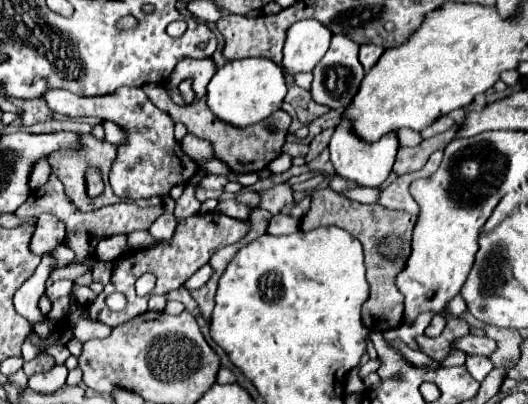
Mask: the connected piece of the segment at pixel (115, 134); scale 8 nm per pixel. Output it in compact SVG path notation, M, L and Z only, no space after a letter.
M102 123L102 125L104 125L104 131L106 131L106 141L118 145L118 143L122 141L122 137L124 137L124 135L122 135L124 131L122 131L120 127L116 127L114 123Z

